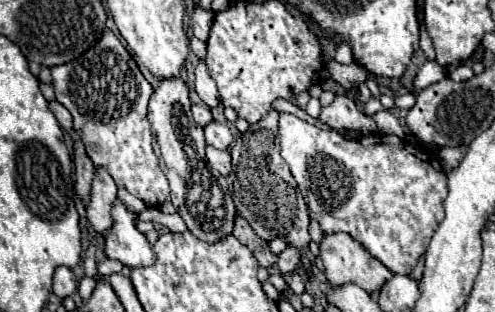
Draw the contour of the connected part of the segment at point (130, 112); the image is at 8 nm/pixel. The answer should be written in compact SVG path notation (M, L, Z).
M106 28L96 46L86 50L86 54L78 56L74 62L52 66L50 72L56 100L74 118L74 130L70 130L70 138L74 142L76 192L82 202L88 202L94 164L104 166L116 180L116 186L124 186L130 194L144 200L146 206L156 208L170 200L168 180L158 164L158 156L154 154L154 136L146 120L146 106L152 86L146 82L138 64L120 44L120 40Z

